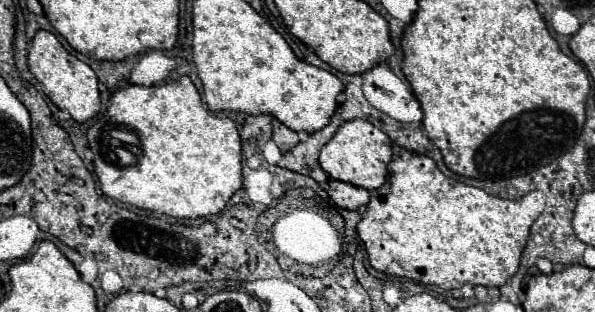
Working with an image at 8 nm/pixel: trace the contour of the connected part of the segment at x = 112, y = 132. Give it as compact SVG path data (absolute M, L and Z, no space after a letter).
M188 76L168 84L136 86L118 90L100 122L88 130L88 148L96 154L94 172L100 188L114 200L172 218L202 218L218 214L228 198L242 188L240 134L230 118L212 116Z

